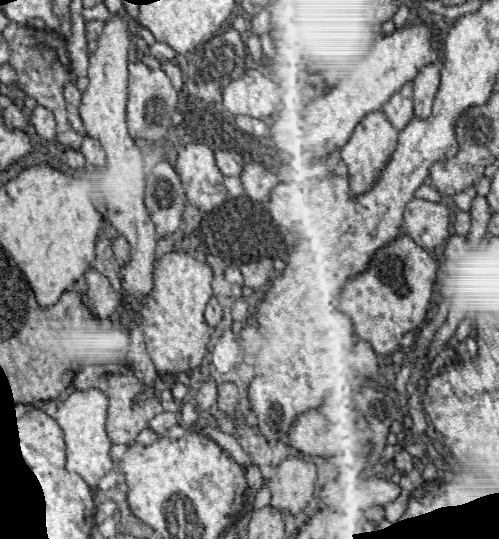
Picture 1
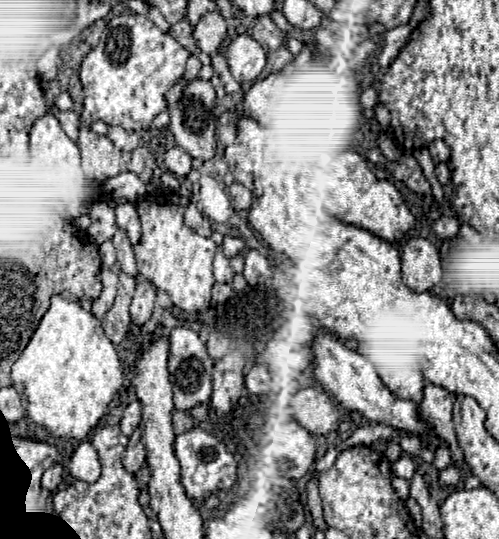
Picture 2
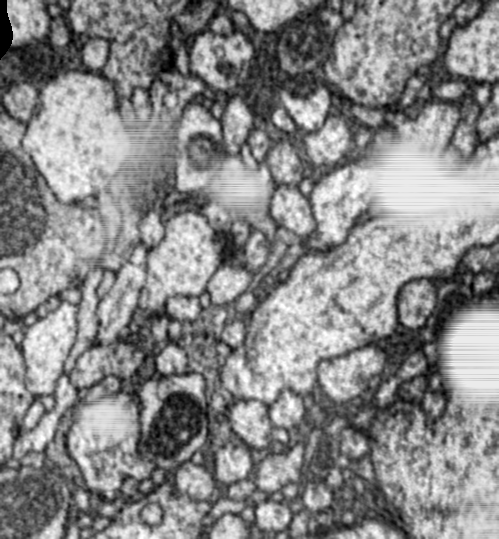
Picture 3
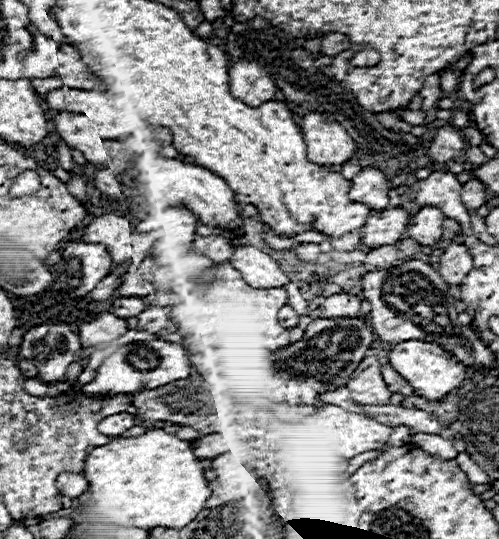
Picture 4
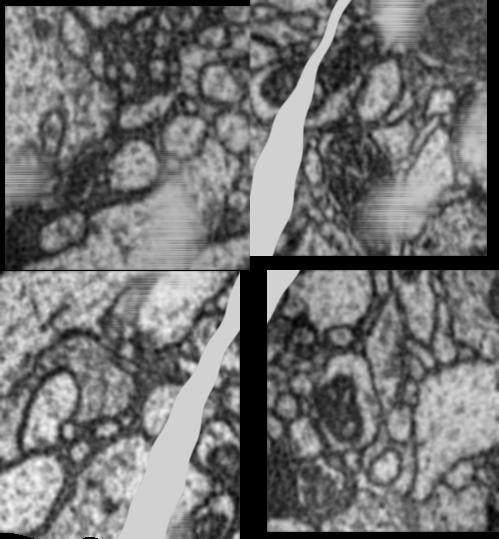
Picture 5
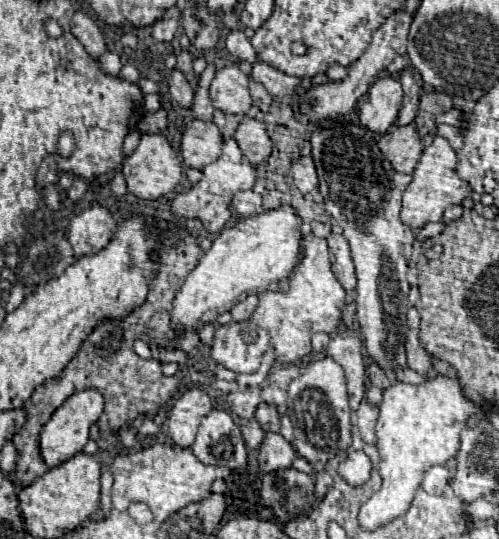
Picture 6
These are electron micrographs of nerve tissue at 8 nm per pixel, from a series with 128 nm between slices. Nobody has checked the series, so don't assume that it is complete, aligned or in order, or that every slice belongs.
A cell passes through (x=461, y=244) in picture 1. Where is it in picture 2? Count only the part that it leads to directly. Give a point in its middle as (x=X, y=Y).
(x=448, y=227)

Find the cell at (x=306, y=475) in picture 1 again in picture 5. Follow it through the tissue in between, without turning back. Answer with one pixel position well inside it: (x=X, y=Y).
(x=218, y=85)

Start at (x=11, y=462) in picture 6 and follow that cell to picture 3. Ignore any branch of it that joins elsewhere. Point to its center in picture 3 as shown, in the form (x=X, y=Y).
(x=482, y=94)

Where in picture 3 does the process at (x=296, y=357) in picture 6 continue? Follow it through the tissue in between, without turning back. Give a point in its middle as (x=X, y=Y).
(x=190, y=251)

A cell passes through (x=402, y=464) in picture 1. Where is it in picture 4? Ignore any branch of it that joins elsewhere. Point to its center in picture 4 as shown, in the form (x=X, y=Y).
(x=447, y=145)

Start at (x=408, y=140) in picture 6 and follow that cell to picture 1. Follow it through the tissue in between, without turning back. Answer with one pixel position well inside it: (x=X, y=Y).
(x=125, y=418)

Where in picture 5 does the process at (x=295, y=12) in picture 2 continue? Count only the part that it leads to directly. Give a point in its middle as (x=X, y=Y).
(x=214, y=36)

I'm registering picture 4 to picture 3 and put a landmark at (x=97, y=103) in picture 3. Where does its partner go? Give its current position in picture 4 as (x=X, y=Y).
(x=121, y=468)

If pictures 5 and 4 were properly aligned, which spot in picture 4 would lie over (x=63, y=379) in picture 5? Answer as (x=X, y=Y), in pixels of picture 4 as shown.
(x=116, y=119)

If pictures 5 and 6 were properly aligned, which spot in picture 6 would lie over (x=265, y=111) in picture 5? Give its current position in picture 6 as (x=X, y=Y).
(x=292, y=131)

